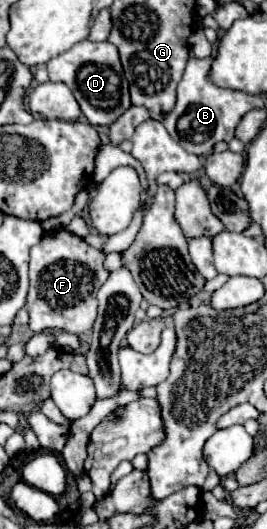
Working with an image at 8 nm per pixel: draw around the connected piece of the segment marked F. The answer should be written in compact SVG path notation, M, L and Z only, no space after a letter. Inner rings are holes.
M65 229L47 233L41 243L31 249L29 295L25 309L33 333L59 329L73 335L87 335L91 331L97 317L97 289L109 277L103 269L103 257L101 251Z

